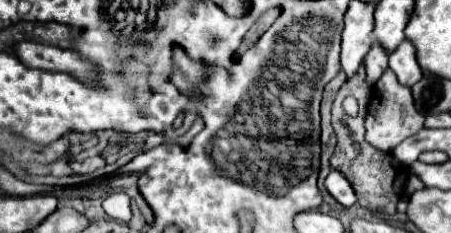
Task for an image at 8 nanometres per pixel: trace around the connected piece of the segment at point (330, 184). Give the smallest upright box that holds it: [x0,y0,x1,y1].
[325,171,357,207]

